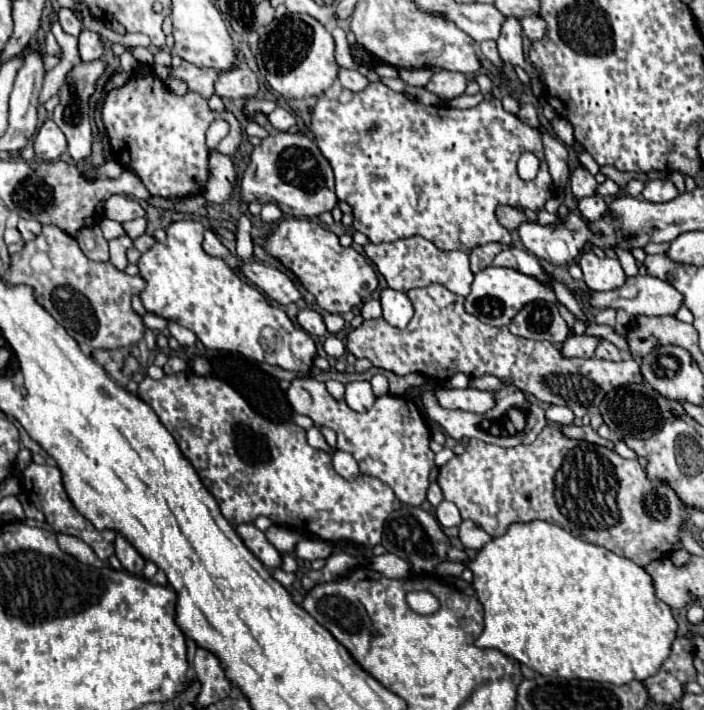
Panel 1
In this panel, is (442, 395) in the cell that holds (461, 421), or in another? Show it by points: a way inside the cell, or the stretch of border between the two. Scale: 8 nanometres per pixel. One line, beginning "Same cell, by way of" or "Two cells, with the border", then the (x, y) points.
Two cells, with the border (436, 393), (436, 399), (443, 408), (484, 414), (495, 407), (494, 392)

